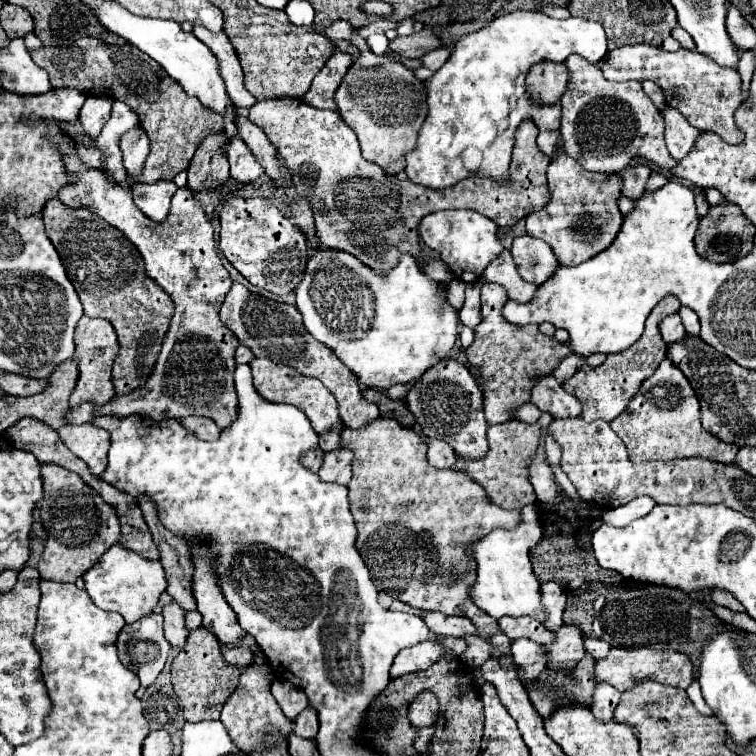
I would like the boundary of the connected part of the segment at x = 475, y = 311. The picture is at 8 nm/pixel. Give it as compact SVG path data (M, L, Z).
M467 283L465 291L465 305L459 311L459 321L465 327L475 327L481 322L481 301L480 301L480 283Z

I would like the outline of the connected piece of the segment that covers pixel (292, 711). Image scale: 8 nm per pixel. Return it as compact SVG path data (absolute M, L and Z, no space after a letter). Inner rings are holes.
M273 681L271 693L289 719L295 719L309 705L307 695L299 687L291 685L289 681Z

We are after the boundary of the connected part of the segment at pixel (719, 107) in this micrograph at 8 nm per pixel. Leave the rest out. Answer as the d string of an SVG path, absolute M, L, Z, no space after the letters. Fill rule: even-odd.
M625 45L613 49L599 61L605 79L609 81L653 81L663 89L669 107L675 107L695 129L713 131L727 143L741 143L743 135L733 121L735 109L741 105L741 77L735 69L719 67L713 59L699 51L679 49L675 53L653 45Z

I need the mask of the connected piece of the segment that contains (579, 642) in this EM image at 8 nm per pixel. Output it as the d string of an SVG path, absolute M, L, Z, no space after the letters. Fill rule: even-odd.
M561 625L555 633L555 641L545 645L547 653L547 667L553 671L561 671L565 675L573 673L577 661L585 657L583 647L583 631L577 625Z

